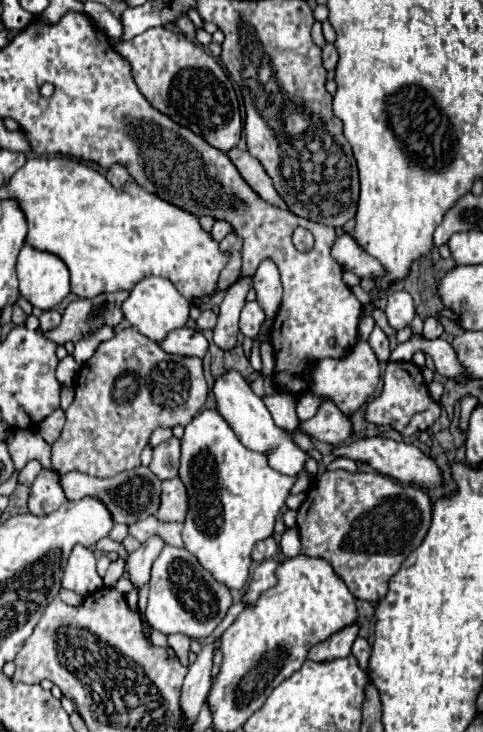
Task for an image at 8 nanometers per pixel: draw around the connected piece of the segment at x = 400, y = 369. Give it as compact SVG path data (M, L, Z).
M387 363L385 379L383 379L383 391L379 397L369 403L365 418L375 425L391 425L395 431L403 433L409 419L417 411L427 411L429 407L435 407L435 401L429 397L427 385L423 381L423 375L415 363Z

